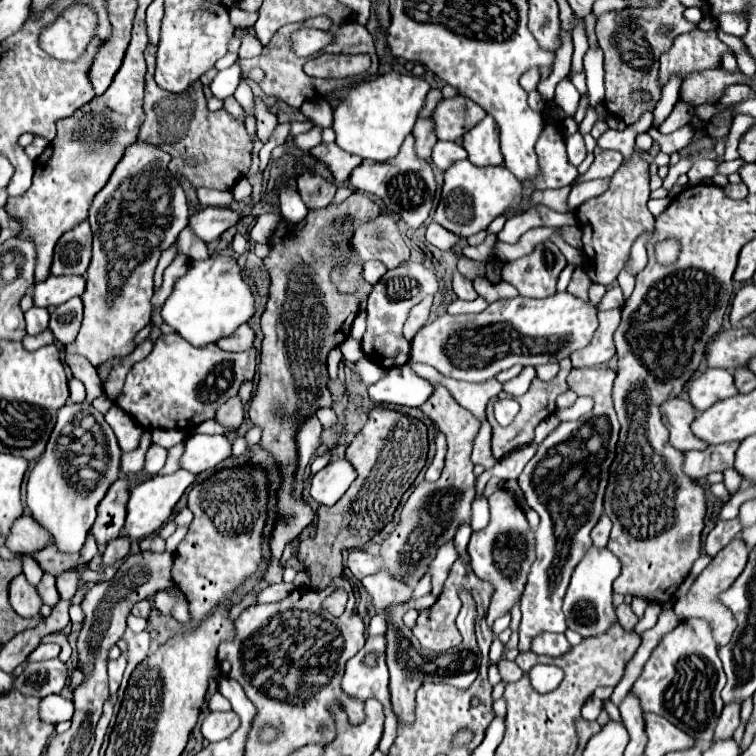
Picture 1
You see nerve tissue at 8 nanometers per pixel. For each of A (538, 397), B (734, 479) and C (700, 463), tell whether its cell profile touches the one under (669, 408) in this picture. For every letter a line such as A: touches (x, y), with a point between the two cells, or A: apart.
A: apart
B: apart
C: touches (695, 450)

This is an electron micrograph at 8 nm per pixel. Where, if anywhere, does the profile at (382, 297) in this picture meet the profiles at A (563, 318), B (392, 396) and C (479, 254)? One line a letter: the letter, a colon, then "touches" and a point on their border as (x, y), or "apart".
A: touches (410, 350)
B: touches (396, 366)
C: apart

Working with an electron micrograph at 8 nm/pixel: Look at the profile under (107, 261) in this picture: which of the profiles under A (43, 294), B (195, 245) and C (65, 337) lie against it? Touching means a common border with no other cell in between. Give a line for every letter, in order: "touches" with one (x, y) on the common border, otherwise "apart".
A: touches (85, 286)
B: touches (180, 231)
C: touches (81, 323)

